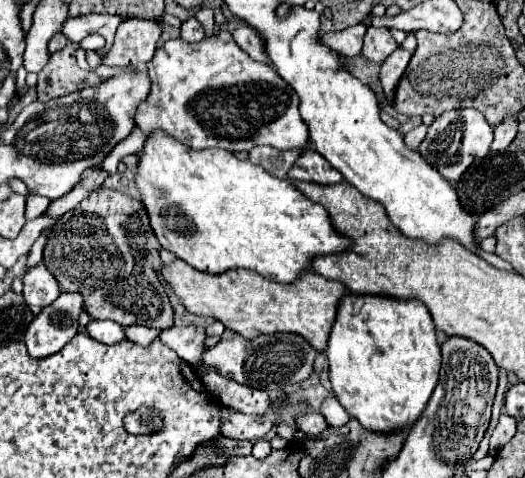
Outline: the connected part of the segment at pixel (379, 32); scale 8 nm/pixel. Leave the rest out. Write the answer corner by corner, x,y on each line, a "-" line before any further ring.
369,27
365,33
361,55
369,63
383,63
395,49
397,49
397,43
385,27

